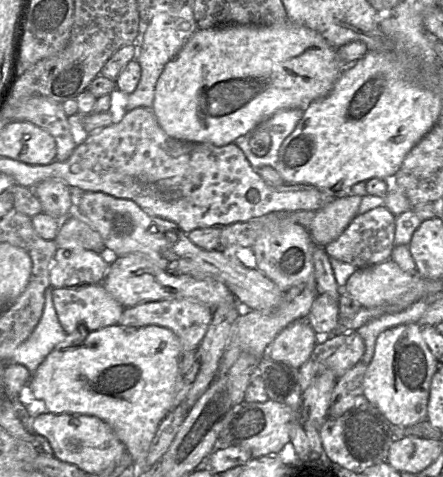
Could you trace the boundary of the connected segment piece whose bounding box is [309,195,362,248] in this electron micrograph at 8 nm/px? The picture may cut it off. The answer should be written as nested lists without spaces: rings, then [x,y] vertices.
[[[358,195],[336,197],[317,210],[309,228],[315,244],[324,248],[336,240],[358,214],[361,200]]]

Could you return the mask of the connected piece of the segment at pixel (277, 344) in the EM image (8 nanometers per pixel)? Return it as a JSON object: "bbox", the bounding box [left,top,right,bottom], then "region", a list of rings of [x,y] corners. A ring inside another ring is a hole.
{"bbox":[267,319,319,369],"region":[[[306,319],[282,329],[267,347],[267,356],[276,362],[299,369],[311,356],[319,336]]]}

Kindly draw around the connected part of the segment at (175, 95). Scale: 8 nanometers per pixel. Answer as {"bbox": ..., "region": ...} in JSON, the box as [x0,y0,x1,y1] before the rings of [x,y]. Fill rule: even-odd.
{"bbox":[152,20,348,146],"region":[[[289,20],[271,26],[226,25],[210,29],[198,29],[180,52],[166,64],[156,84],[152,111],[161,128],[174,139],[225,146],[234,143],[239,137],[251,132],[263,121],[281,110],[294,108],[304,110],[313,101],[327,96],[347,67],[348,65],[339,58],[337,48],[331,46],[320,33]]]}

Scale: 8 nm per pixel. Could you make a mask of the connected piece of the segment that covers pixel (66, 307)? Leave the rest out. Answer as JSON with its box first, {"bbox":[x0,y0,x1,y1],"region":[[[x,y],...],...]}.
{"bbox":[52,283,125,335],"region":[[[102,283],[68,288],[53,288],[52,297],[59,322],[67,335],[75,331],[91,332],[116,325],[119,323],[125,309],[105,289]]]}

